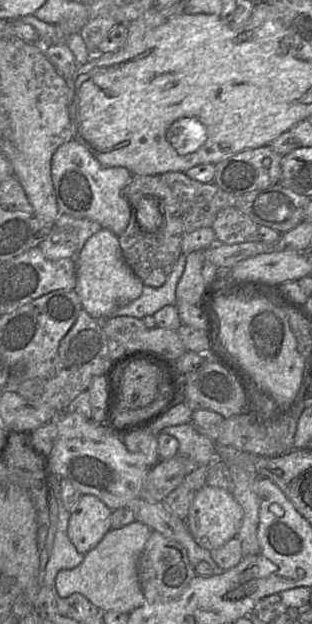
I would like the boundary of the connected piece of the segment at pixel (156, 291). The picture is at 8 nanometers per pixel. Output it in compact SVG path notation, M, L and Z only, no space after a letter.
M181 254L162 286L152 287L144 285L142 294L128 305L116 310L112 314L112 318L128 315L142 319L145 316L154 315L166 305L175 304L177 286L183 275L188 254Z

